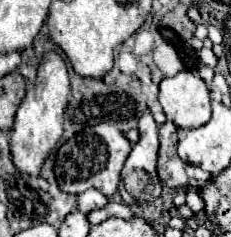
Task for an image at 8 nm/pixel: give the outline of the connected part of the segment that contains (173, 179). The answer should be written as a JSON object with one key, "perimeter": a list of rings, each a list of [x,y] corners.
{"perimeter":[[[166,121],[160,127],[160,151],[158,151],[158,177],[160,183],[170,189],[182,189],[182,187],[202,187],[206,185],[212,175],[202,171],[196,165],[184,163],[176,153],[176,125],[172,121]]]}

